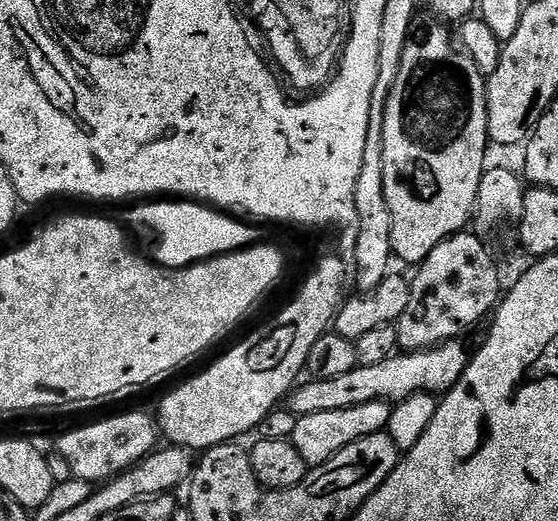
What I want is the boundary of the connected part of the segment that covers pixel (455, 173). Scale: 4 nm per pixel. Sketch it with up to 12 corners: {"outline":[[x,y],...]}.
{"outline":[[430,21],[384,115],[390,250],[476,215],[487,76]]}

